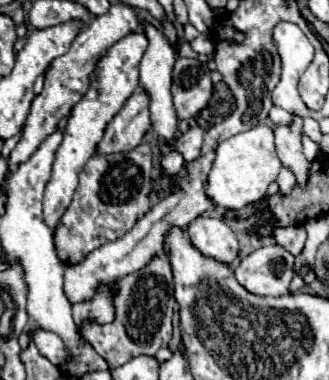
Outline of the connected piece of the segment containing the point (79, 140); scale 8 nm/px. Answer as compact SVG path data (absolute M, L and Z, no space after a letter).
M133 32L125 38L121 38L115 46L109 48L109 52L97 62L95 72L91 74L91 88L89 92L73 106L71 116L65 126L65 138L61 146L55 152L55 162L53 162L53 172L51 180L45 188L45 198L43 198L43 214L45 222L51 230L57 228L61 216L65 214L67 206L73 200L73 192L77 188L77 176L79 170L85 166L85 162L95 154L97 144L103 138L103 132L111 118L123 108L127 98L135 92L139 86L139 62L147 50L149 42L143 32Z

